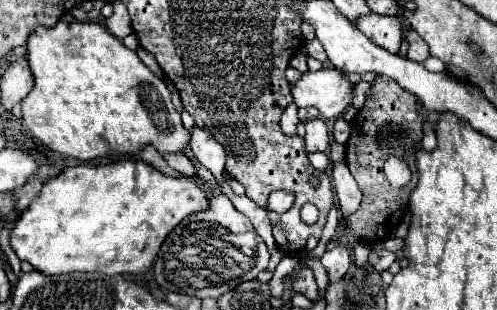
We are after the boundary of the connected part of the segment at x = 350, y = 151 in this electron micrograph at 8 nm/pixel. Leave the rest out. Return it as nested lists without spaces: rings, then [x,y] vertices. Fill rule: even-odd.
[[[379,75],[371,85],[371,95],[365,101],[363,109],[357,113],[357,117],[351,121],[351,137],[347,141],[345,149],[345,163],[359,183],[359,189],[363,191],[363,201],[359,209],[345,219],[347,227],[353,231],[355,239],[361,243],[379,243],[385,237],[389,237],[395,229],[395,225],[401,221],[407,209],[409,193],[417,185],[417,171],[413,169],[413,155],[421,147],[421,135],[423,135],[423,117],[417,109],[417,97],[397,85],[393,79],[385,79],[385,75]],[[389,157],[403,157],[407,165],[411,163],[413,179],[409,185],[395,191],[391,183],[387,181],[383,173],[383,165]]]

